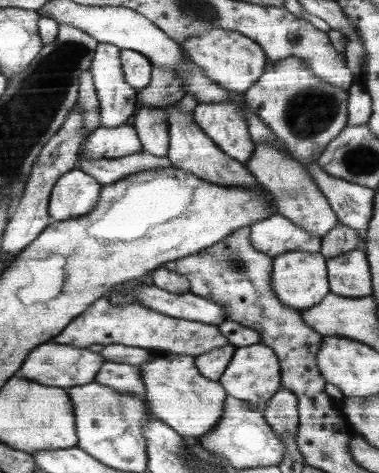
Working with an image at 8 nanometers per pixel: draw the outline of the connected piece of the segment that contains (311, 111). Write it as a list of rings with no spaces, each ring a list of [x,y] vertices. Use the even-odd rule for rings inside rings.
[[[295,56],[269,63],[257,83],[243,94],[250,109],[286,142],[286,151],[303,165],[317,161],[330,141],[349,125],[349,93],[317,77],[305,61]]]

